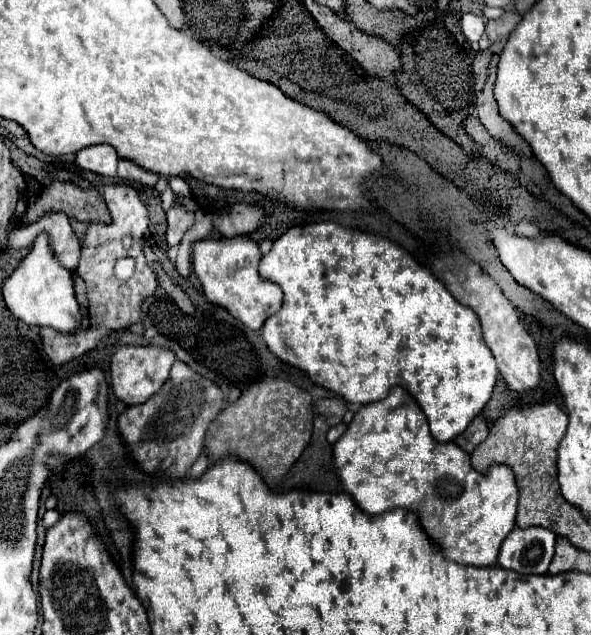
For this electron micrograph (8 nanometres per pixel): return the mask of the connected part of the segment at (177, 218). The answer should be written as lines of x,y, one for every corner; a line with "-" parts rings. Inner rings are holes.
174,207
168,211
168,229
166,229
166,241
168,245
178,245
184,231
194,223
194,211
188,211
184,207

